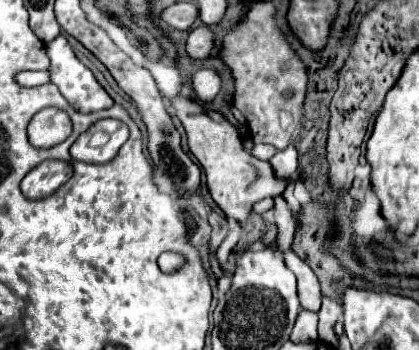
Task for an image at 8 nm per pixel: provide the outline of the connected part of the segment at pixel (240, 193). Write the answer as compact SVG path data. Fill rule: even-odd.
M185 94L173 98L171 104L177 110L181 124L187 130L191 152L195 154L199 164L205 168L209 194L227 218L233 218L241 226L245 226L249 220L251 206L255 202L259 202L263 198L279 196L285 190L285 182L275 178L275 174L267 162L261 162L261 160L253 158L249 152L245 152L245 148L241 144L241 136L219 112L203 110L195 100L191 100Z

